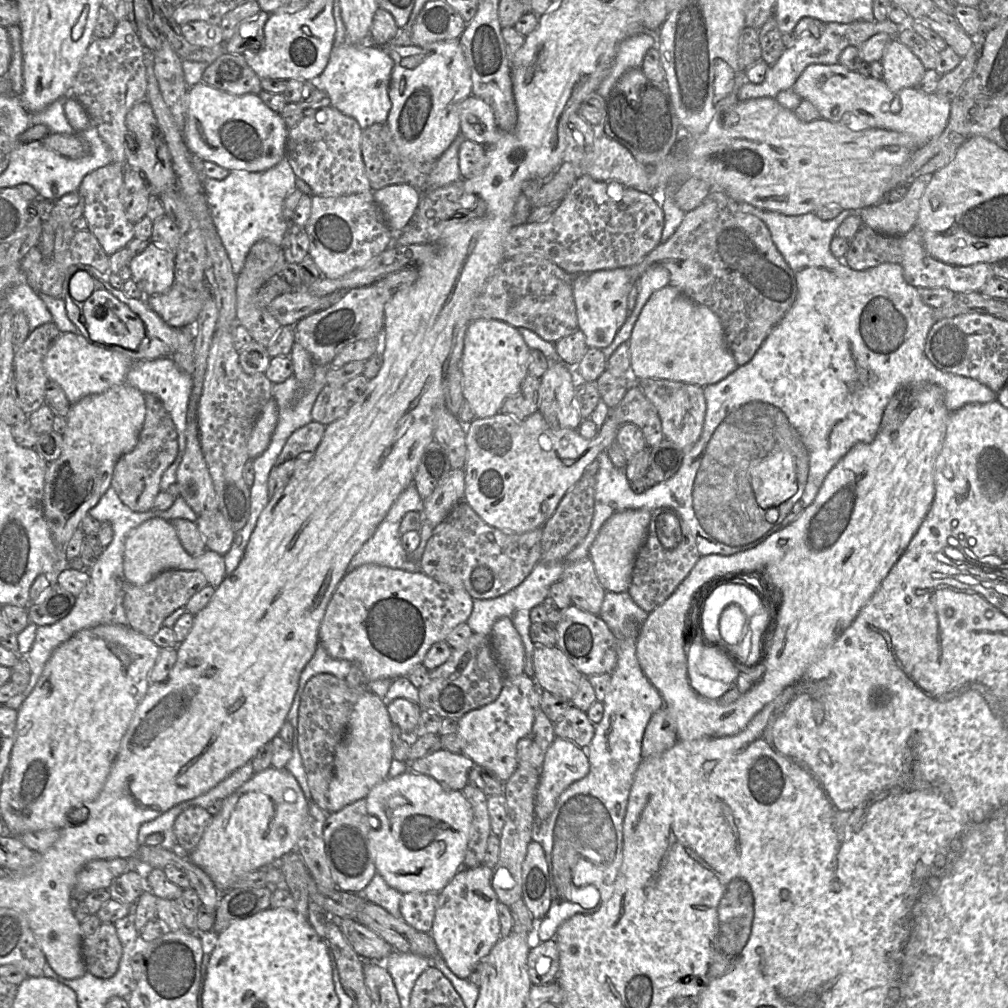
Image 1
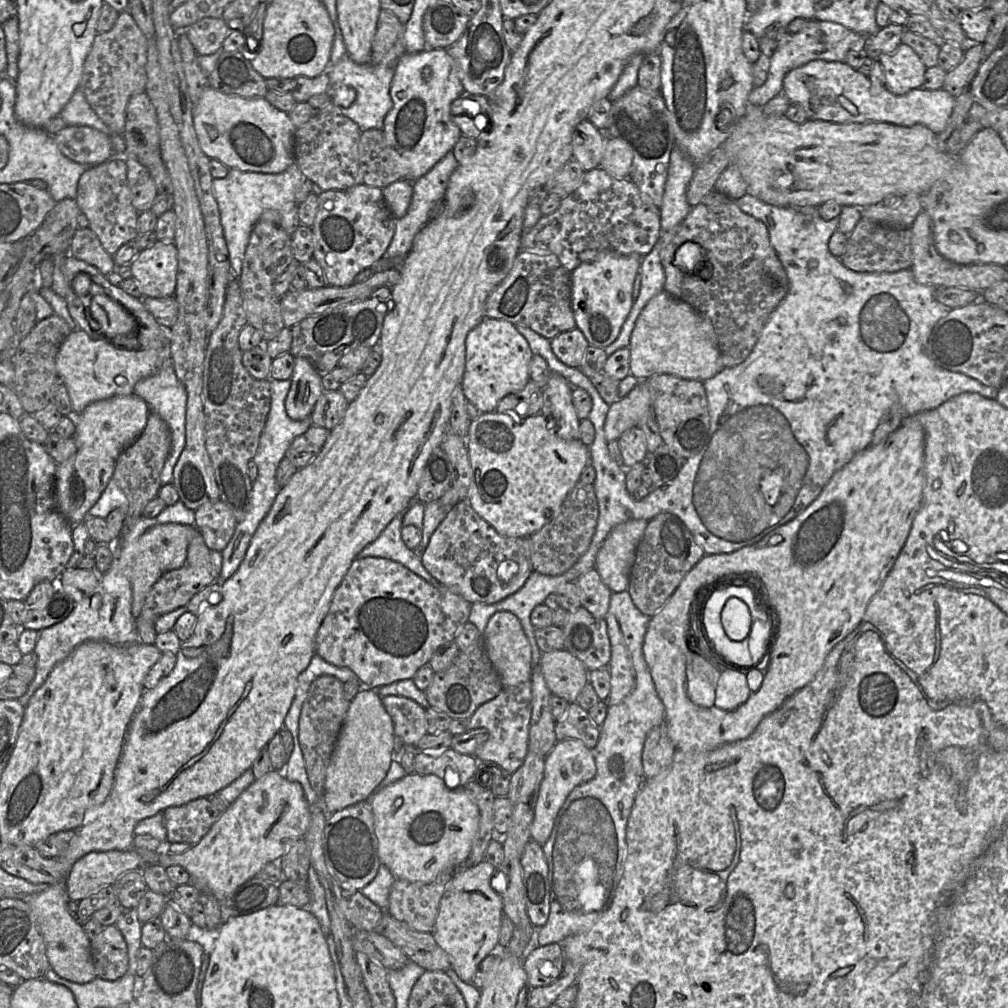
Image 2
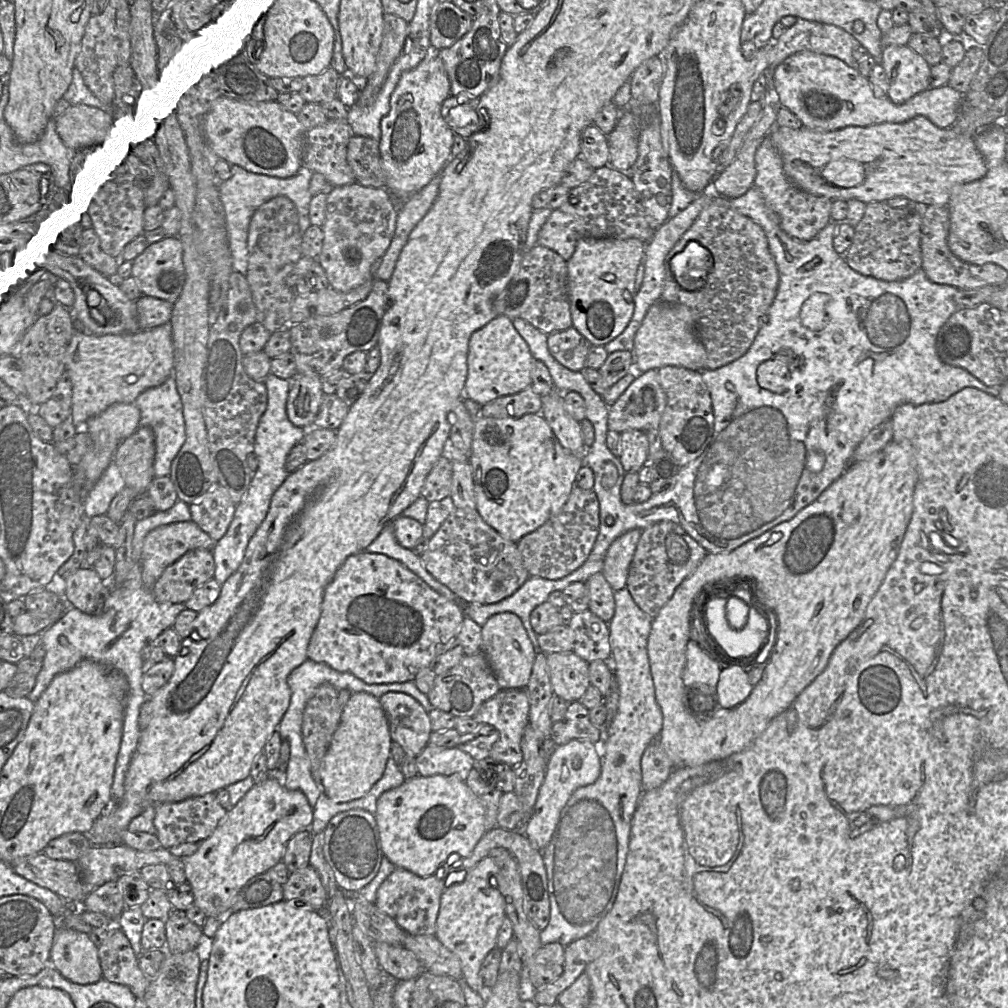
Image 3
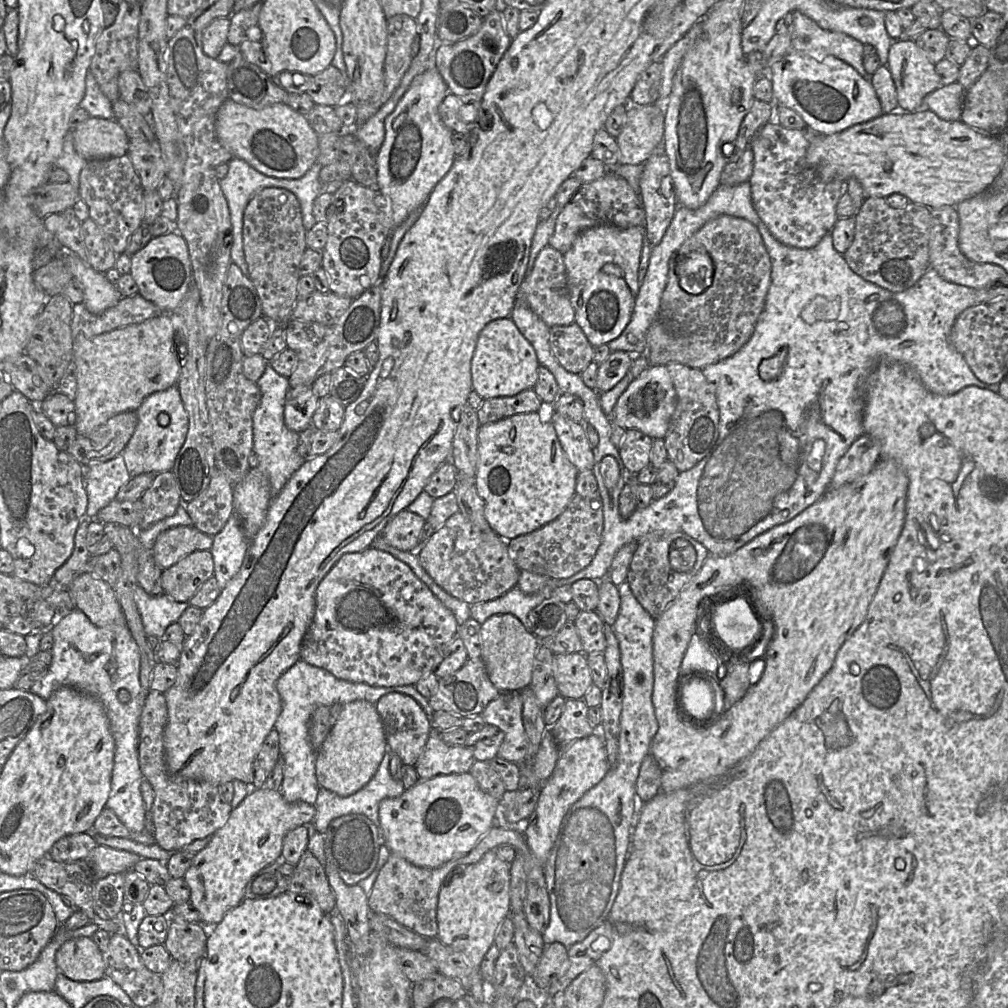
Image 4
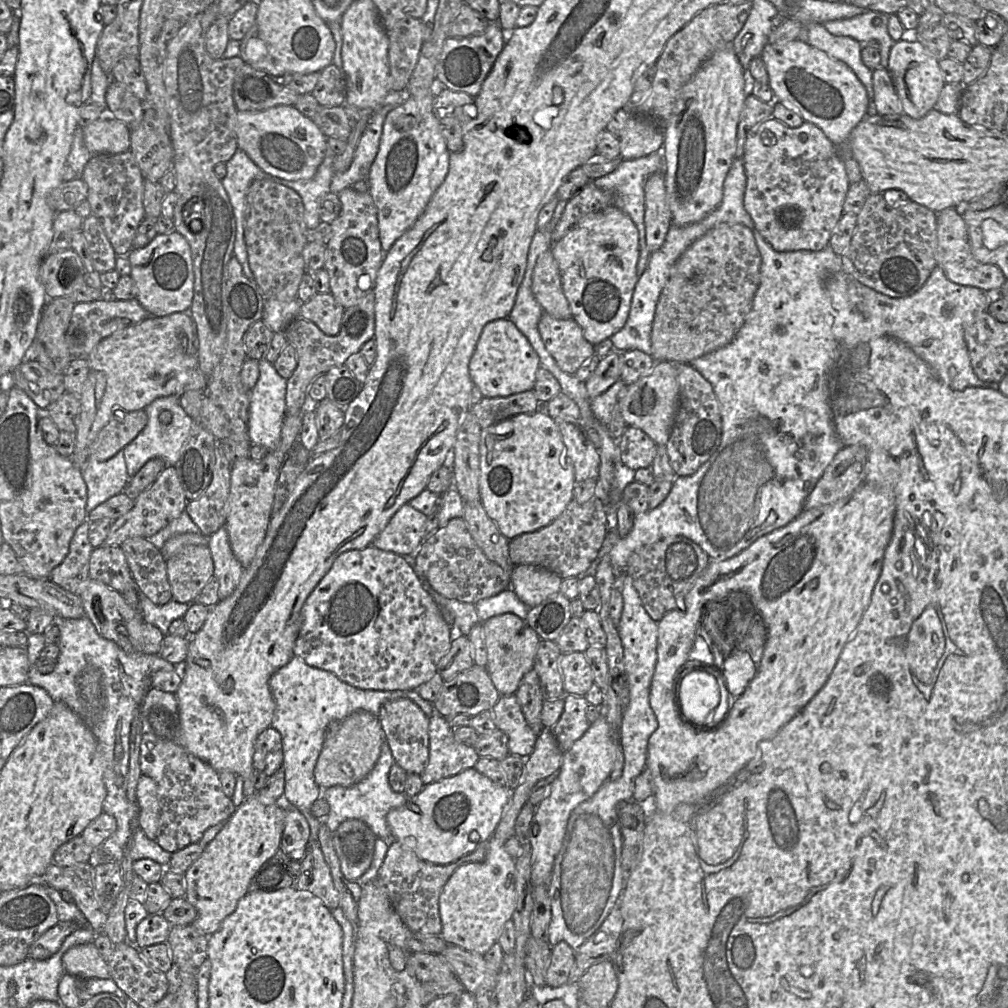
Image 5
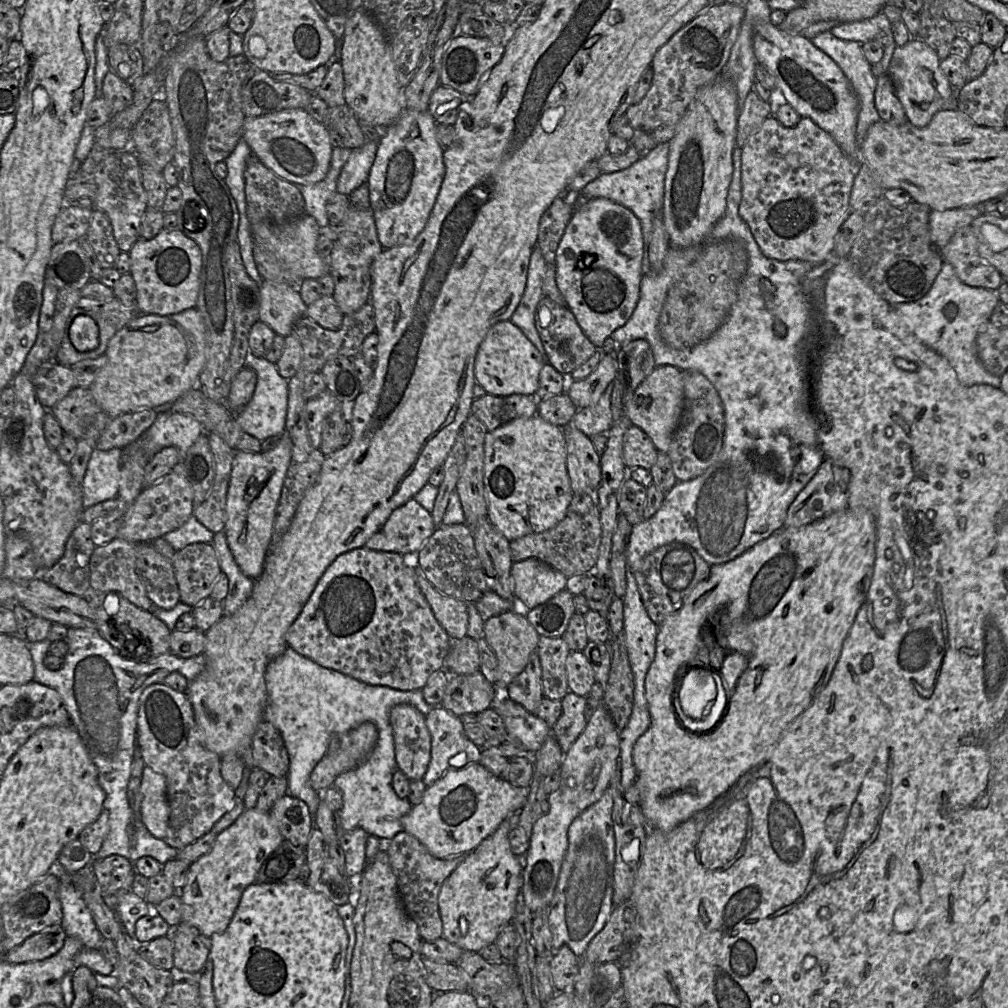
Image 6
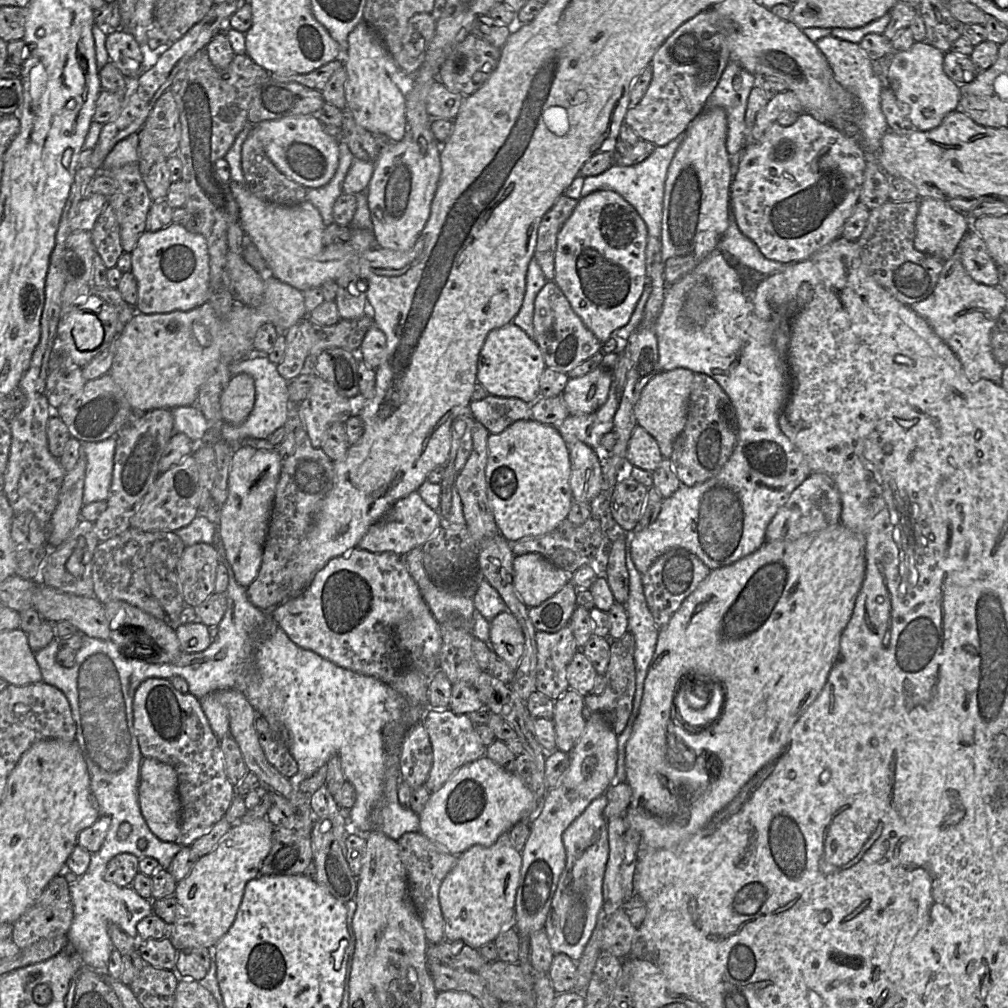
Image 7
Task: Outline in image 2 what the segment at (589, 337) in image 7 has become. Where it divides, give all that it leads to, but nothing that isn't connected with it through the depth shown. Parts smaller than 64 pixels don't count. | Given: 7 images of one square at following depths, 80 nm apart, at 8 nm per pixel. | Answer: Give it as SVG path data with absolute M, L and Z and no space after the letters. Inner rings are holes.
M579 328L563 332L549 340L553 352L564 364L580 368L590 344Z

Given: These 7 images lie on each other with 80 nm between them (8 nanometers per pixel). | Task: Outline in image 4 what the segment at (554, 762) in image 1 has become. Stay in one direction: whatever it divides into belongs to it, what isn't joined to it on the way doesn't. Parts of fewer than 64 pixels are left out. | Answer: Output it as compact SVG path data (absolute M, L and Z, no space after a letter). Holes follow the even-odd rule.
M599 729L590 736L574 741L565 749L560 749L552 775L540 788L535 810L522 827L515 827L524 835L529 850L540 863L546 862L557 839L563 817L569 808L597 785L610 768Z

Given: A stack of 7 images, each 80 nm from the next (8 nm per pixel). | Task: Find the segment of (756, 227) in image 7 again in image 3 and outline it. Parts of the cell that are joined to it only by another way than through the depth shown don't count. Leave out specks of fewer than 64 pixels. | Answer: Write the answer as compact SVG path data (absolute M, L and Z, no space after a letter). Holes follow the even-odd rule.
M771 135L765 137L755 155L756 176L754 187L758 189L767 205L780 219L780 227L789 236L809 241L813 239L831 219L833 200L808 193L795 185L785 174L783 161L775 147Z

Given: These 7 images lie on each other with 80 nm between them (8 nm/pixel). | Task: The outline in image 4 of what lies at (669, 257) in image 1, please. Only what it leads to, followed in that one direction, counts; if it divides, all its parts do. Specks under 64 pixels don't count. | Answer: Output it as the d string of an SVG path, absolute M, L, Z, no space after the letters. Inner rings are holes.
M720 215L710 221L708 221L705 225L703 225L696 233L694 233L688 240L686 240L680 249L677 252L676 258L671 258L670 267L668 272L668 281L666 287L663 291L660 303L660 309L658 313L658 321L666 326L666 328L670 331L670 334L677 340L678 343L681 344L681 350L677 351L675 354L674 362L678 362L684 365L687 365L692 368L703 369L704 367L718 363L724 359L727 359L734 354L736 354L751 338L753 332L755 330L755 326L759 319L759 316L764 310L766 296L771 284L771 259L763 242L762 236L751 222L730 215ZM703 250L705 251L713 262L714 272L711 284L701 293L693 294L686 291L680 284L680 278L676 273L677 263L685 258L688 254L694 251Z

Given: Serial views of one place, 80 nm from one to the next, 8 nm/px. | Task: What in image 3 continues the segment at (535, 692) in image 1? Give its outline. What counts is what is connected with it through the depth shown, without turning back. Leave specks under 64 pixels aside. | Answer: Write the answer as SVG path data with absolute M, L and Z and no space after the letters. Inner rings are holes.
M526 689L500 690L495 696L484 702L472 718L478 724L493 726L499 733L499 738L489 753L491 759L511 767L516 767L521 763L523 759L521 741L524 730L529 724L529 698Z

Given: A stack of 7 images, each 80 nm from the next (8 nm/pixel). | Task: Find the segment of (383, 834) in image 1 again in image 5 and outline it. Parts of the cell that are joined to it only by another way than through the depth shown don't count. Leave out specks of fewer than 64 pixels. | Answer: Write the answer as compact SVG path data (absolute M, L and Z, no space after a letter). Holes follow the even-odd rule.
M475 768L424 785L406 805L387 813L391 839L411 849L423 861L450 864L490 839L510 801L511 791L507 786L493 783Z

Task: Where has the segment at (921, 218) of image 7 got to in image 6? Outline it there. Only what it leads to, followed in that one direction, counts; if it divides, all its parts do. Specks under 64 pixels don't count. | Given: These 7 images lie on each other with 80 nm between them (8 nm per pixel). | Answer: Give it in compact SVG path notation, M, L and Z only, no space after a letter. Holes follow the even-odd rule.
M978 205L944 211L931 210L929 229L932 243L938 249L943 248L957 230L969 226L981 214L982 211Z

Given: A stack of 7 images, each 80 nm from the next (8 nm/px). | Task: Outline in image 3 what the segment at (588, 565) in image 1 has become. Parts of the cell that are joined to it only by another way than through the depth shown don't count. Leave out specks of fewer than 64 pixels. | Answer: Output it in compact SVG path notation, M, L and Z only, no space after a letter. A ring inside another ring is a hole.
M602 572L593 574L585 583L589 591L589 610L609 623L615 614L615 591Z

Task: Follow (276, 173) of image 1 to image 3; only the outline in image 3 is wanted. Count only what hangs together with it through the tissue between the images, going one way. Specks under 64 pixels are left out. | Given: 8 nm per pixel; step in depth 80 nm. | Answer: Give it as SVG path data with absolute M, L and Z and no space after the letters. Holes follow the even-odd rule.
M231 164L230 177L217 182L217 188L224 209L225 227L228 235L233 270L245 276L247 272L247 236L249 222L254 211L268 200L276 196L286 196L297 208L301 232L303 233L311 226L309 205L313 195L309 191L309 185L312 175L313 172L304 165L294 176L277 178L254 173L239 165Z

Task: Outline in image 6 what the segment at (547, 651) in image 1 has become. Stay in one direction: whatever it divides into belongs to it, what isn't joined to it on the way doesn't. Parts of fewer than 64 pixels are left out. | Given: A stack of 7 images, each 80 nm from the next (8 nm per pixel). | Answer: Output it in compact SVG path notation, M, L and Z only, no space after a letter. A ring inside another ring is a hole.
M571 651L566 659L568 689L579 696L589 696L595 683L593 668L583 651Z

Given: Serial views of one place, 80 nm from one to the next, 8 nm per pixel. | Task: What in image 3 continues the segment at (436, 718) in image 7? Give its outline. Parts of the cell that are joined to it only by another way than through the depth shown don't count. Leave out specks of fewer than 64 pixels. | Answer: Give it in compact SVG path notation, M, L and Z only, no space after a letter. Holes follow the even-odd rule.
M428 744L415 758L415 763L418 772L417 775L419 776L457 776L462 781L466 781L470 770L476 768L476 761L468 753L463 752L459 748L435 748Z

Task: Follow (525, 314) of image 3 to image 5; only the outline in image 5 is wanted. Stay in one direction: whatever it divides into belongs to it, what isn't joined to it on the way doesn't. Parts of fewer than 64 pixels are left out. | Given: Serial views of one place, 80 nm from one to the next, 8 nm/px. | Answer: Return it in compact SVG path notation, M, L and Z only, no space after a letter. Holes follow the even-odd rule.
M551 249L538 257L533 271L532 291L544 312L557 319L573 317L563 291L558 263Z

